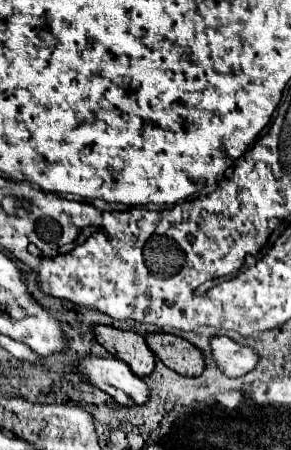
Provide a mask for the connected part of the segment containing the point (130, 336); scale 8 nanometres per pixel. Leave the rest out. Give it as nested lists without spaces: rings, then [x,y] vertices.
[[[97,324],[93,326],[93,334],[101,346],[107,348],[109,354],[123,360],[133,374],[147,376],[155,368],[155,356],[145,344],[145,338],[137,332],[125,332],[111,326]]]

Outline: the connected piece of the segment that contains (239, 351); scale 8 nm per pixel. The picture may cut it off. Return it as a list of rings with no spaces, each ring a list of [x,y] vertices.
[[[215,336],[211,340],[211,352],[217,368],[229,378],[245,376],[257,366],[259,360],[259,356],[249,346],[237,344],[227,336]]]

